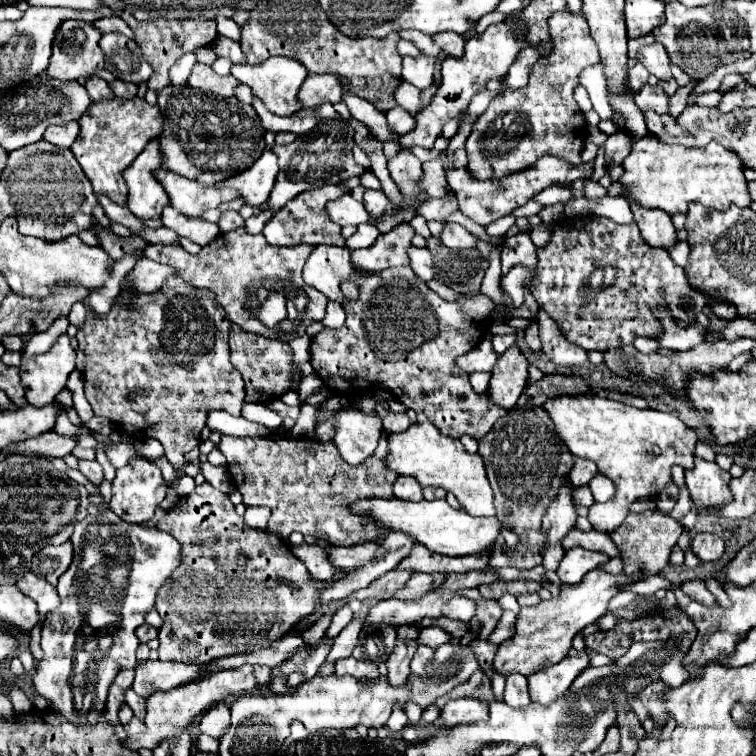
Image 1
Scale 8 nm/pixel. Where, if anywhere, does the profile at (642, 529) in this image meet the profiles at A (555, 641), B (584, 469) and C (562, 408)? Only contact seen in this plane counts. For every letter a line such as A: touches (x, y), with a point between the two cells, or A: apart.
A: touches (635, 571)
B: apart
C: touches (620, 524)

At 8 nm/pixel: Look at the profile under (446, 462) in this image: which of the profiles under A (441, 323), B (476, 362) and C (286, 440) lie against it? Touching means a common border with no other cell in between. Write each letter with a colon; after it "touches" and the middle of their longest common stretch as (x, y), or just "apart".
A: touches (441, 431)
B: apart
C: touches (389, 469)

